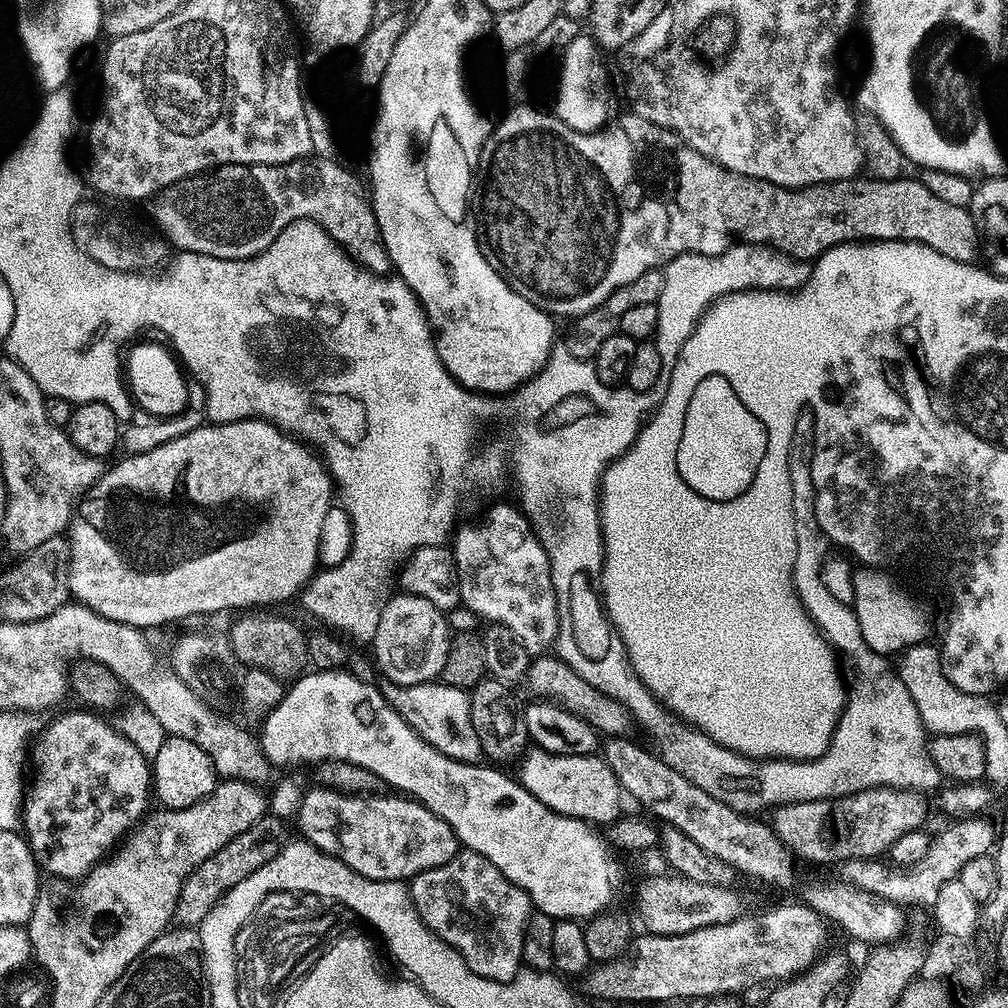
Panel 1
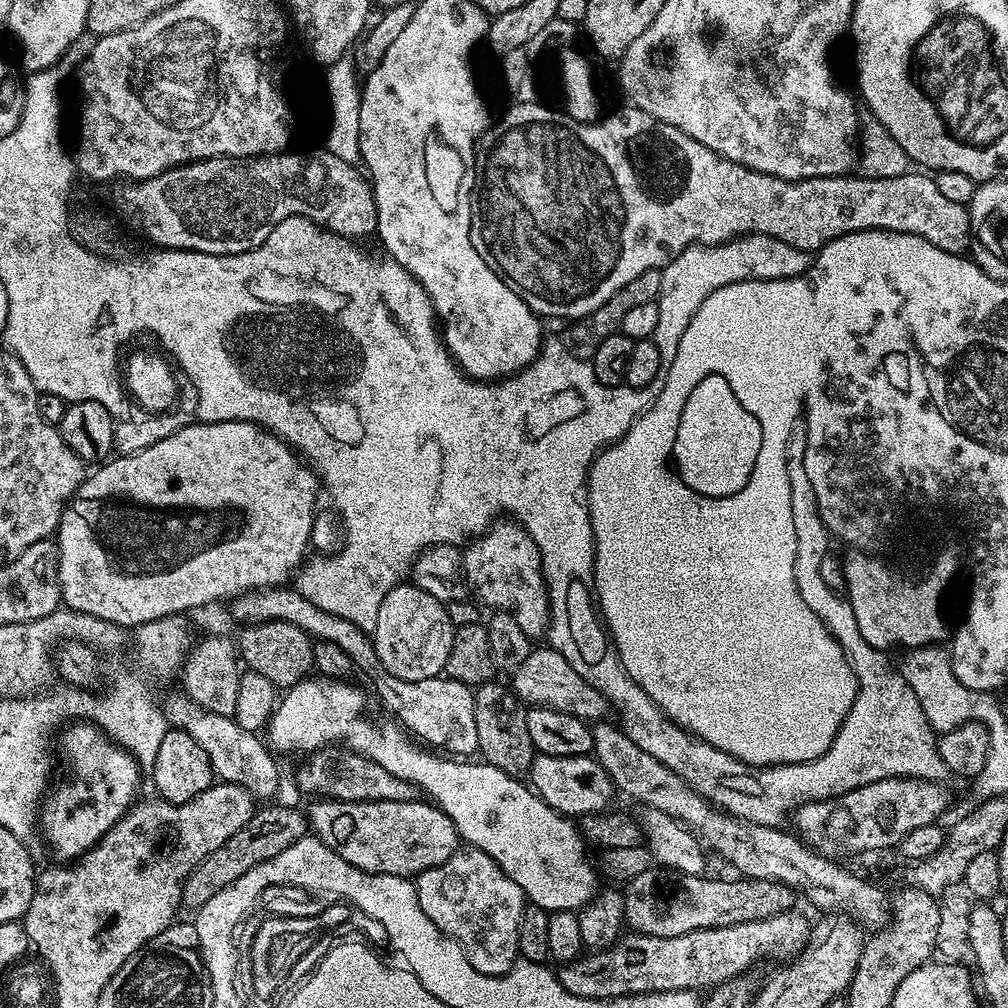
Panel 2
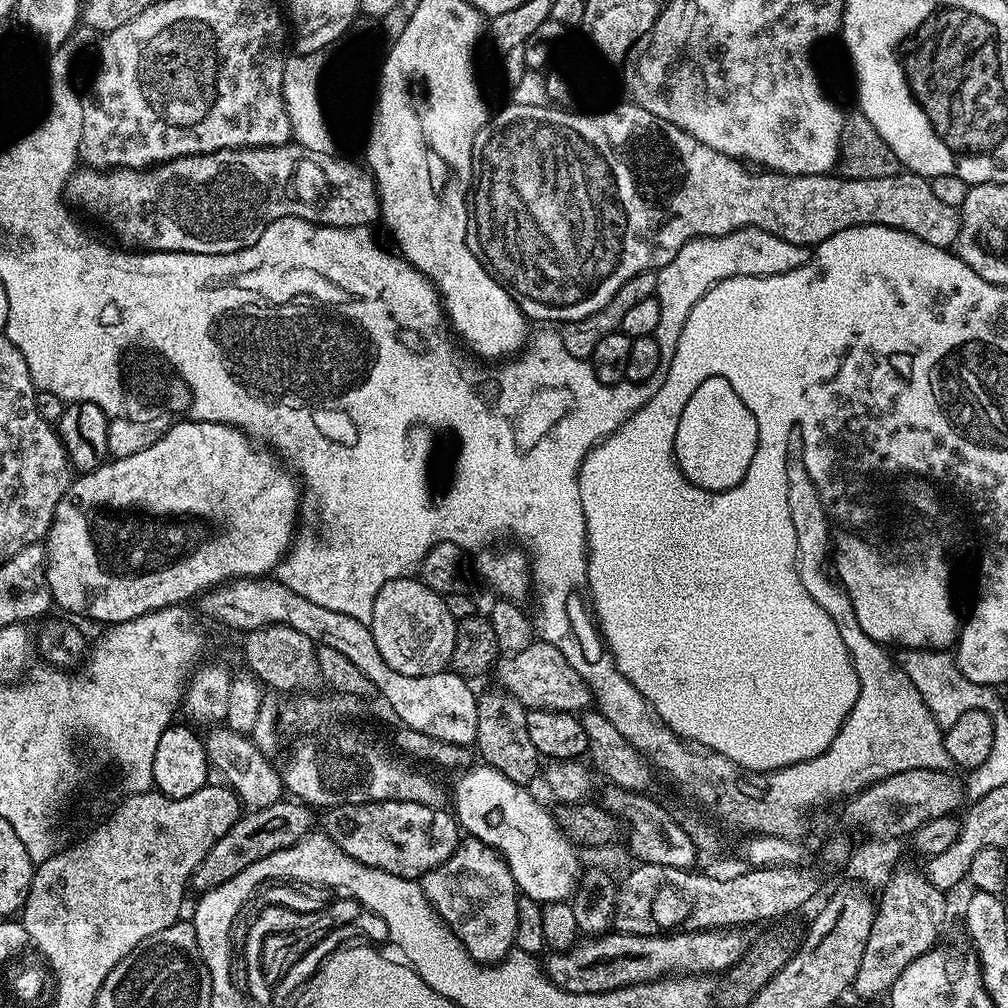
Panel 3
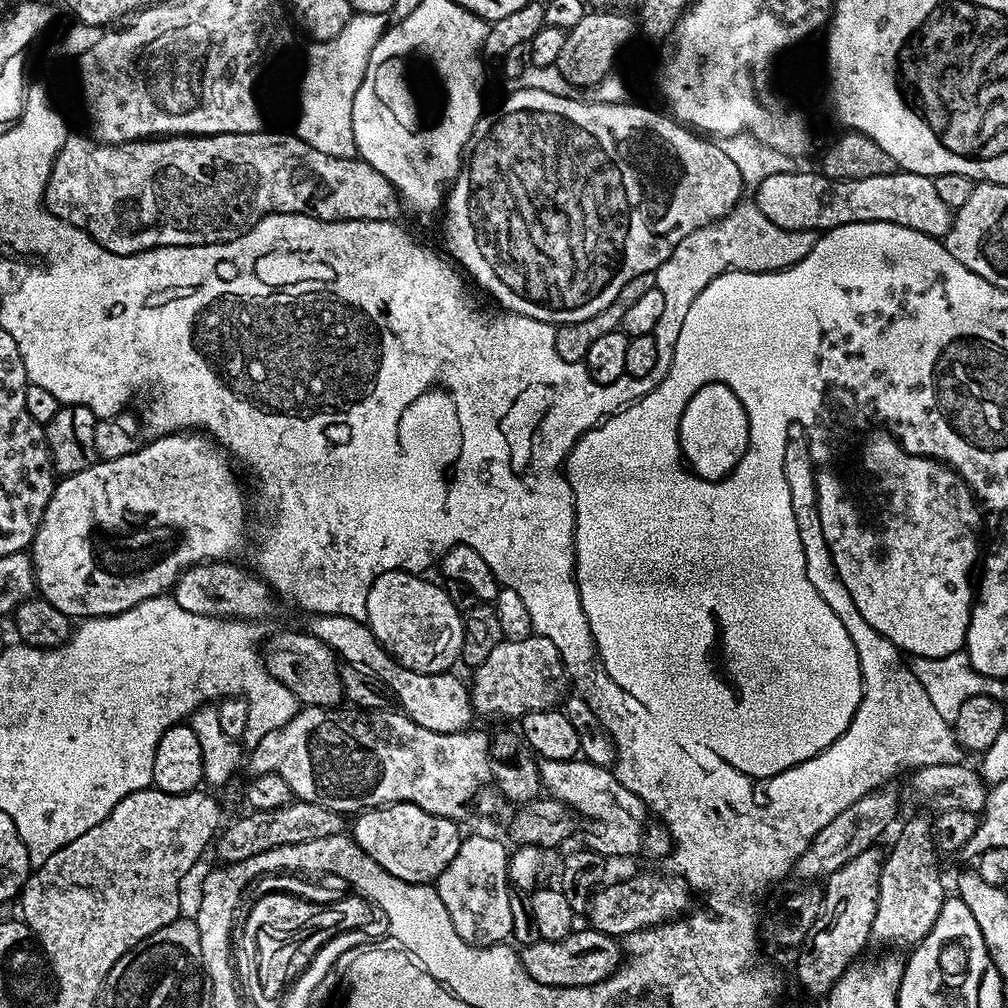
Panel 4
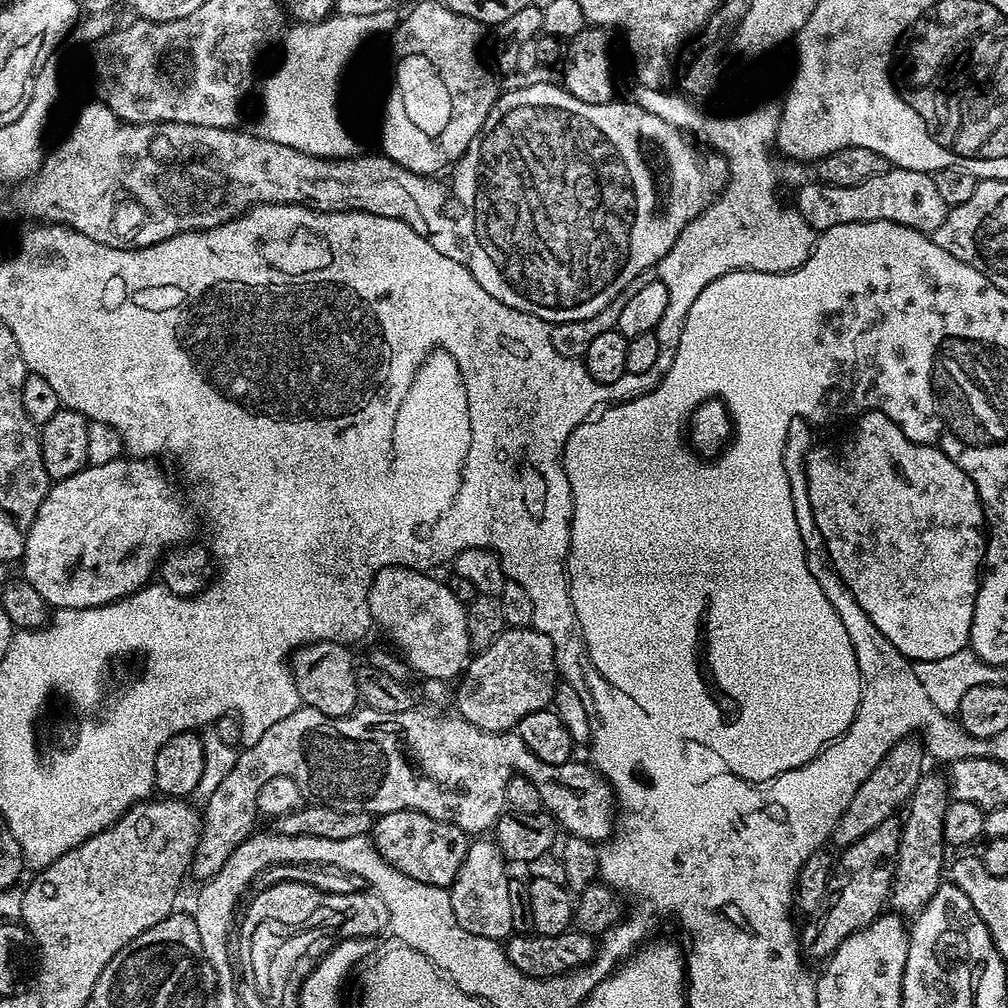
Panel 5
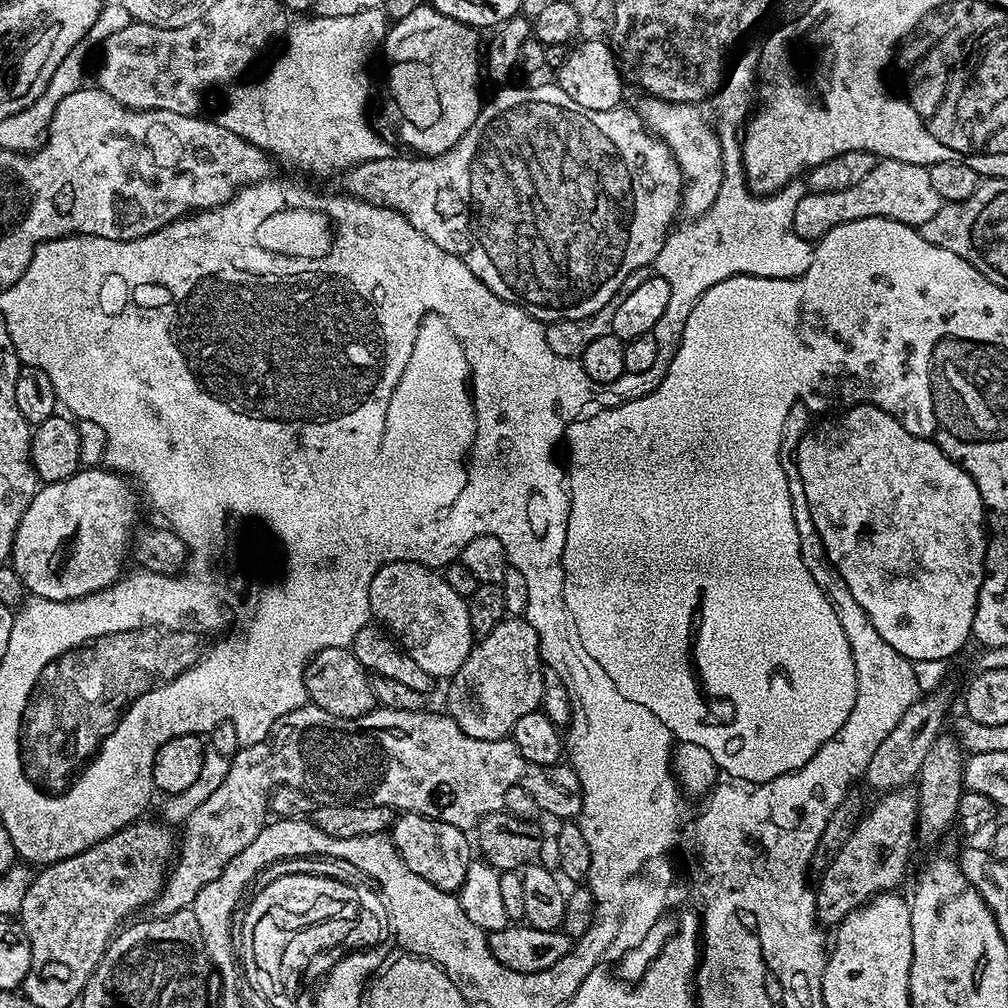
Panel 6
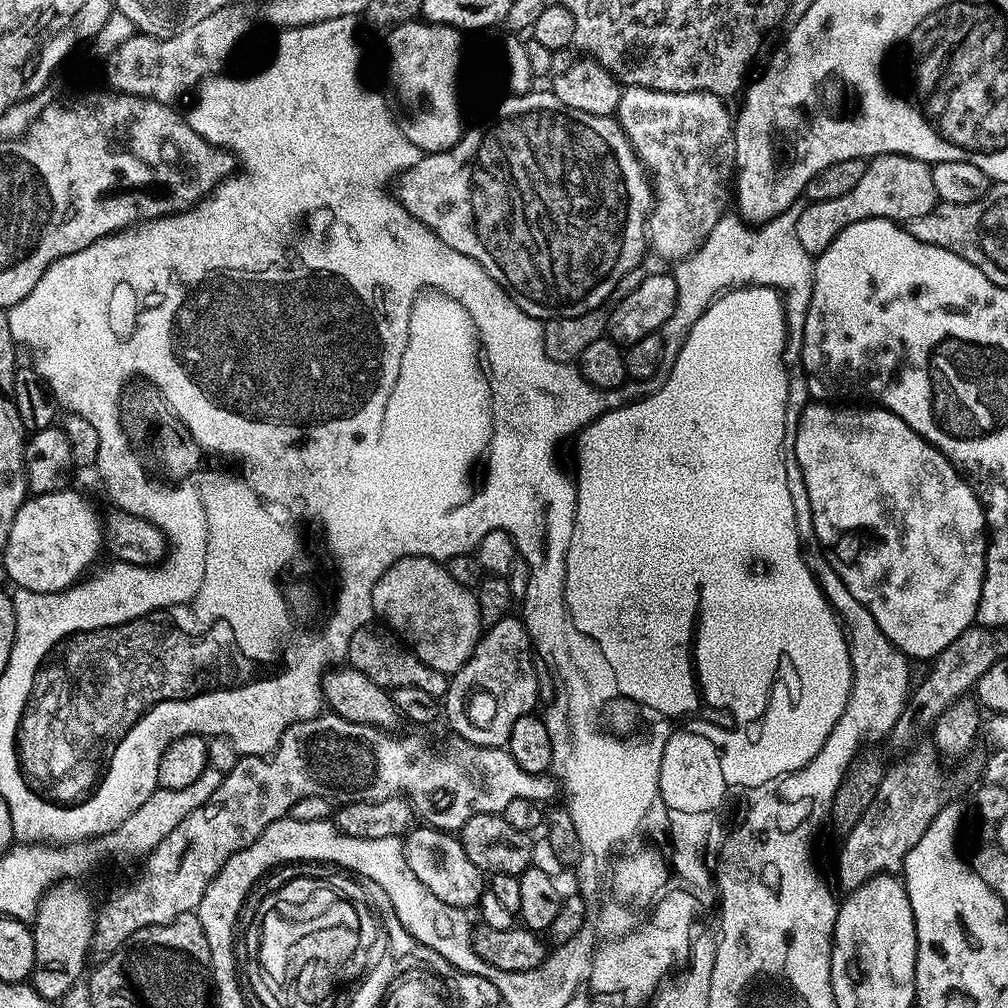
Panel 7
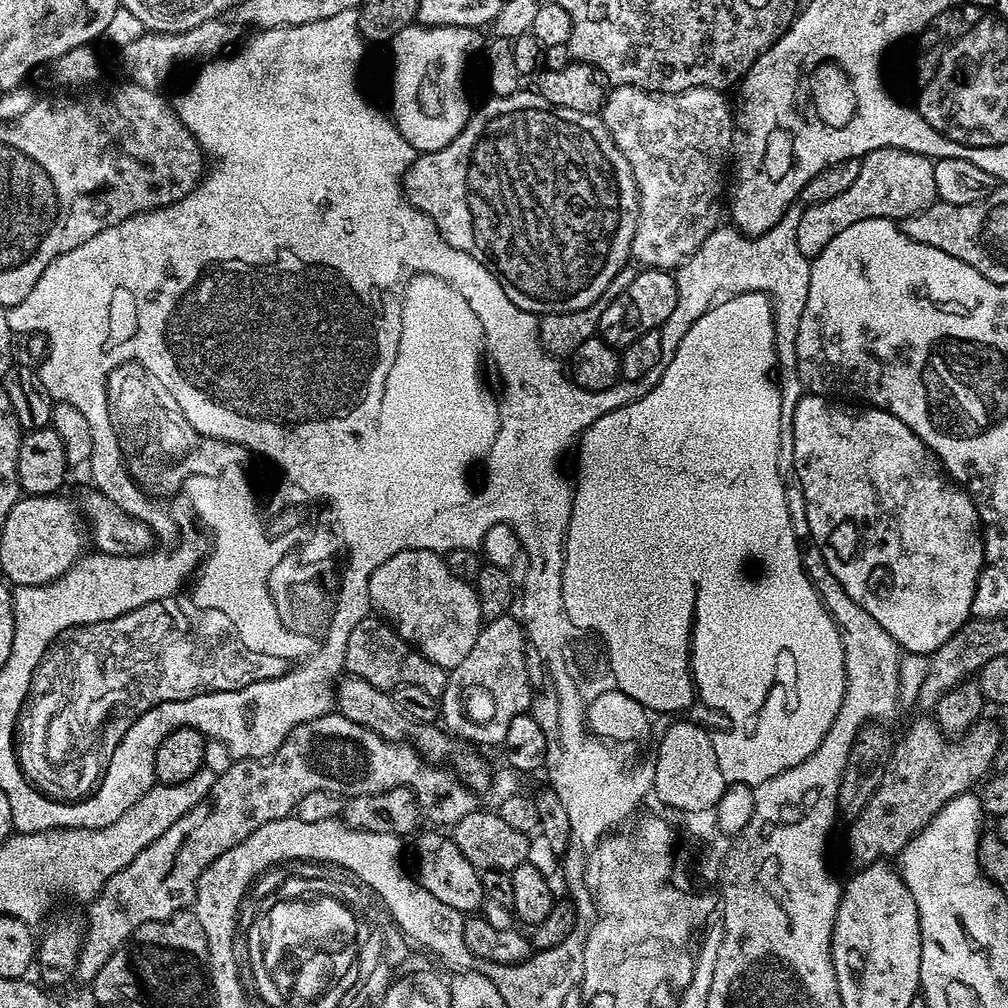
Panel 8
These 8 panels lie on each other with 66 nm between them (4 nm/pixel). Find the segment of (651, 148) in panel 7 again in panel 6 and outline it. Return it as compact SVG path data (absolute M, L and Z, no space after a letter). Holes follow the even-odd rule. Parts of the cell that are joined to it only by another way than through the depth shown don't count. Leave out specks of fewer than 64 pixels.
M644 98L644 101L638 105L638 111L641 118L644 120L644 125L648 128L649 132L652 135L659 138L664 142L664 145L668 147L672 151L672 157L676 159L678 162L678 166L680 167L681 174L684 175L684 191L682 193L682 208L686 213L689 212L689 217L699 218L704 215L704 213L710 210L710 206L714 206L714 200L718 198L718 190L722 186L722 178L724 177L724 163L722 162L722 146L720 145L720 136L716 133L715 127L710 123L709 117L708 120L703 116L702 113L699 112L699 107L696 107L693 103L691 104L672 104L669 100L658 100L655 98Z

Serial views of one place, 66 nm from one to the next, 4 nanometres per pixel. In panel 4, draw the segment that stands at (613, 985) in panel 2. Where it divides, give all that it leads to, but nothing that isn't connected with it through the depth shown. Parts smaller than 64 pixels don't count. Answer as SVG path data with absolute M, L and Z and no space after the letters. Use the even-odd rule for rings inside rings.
M590 926L573 930L561 940L542 940L525 944L519 949L524 972L534 978L534 982L555 988L577 988L594 986L612 976L622 959L621 945L617 937L595 932Z

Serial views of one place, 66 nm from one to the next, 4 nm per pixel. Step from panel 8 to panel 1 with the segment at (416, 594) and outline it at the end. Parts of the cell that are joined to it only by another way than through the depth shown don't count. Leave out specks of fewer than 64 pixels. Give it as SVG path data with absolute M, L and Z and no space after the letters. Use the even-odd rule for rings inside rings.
M399 594L383 601L378 630L370 645L376 651L376 664L393 684L427 684L435 681L446 664L446 650L450 639L448 617L434 602L421 596Z

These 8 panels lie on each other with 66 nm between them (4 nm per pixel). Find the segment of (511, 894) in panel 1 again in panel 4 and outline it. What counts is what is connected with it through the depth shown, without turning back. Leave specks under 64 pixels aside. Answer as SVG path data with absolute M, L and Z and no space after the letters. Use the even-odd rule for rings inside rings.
M468 836L461 839L454 862L434 881L438 898L442 898L454 930L466 942L487 946L503 944L512 935L510 926L510 852L492 836Z

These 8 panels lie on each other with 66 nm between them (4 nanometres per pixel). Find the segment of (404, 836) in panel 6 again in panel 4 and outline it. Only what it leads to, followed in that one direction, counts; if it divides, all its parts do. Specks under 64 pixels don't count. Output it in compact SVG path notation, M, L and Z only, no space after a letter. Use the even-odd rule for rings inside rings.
M386 804L383 808L369 808L351 821L350 835L356 845L386 874L394 874L394 878L402 878L402 882L411 884L432 884L442 874L450 862L454 862L454 854L458 854L458 846L462 839L457 821L447 820L438 814L430 814L413 804Z

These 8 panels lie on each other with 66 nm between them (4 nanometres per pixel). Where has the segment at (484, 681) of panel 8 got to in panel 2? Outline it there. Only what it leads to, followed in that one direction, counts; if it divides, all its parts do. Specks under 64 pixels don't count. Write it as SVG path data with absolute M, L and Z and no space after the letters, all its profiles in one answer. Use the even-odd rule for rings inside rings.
M533 647L529 656L511 673L511 691L528 706L553 708L585 722L603 721L610 712L607 698L594 690L594 686L590 686L590 682L586 682L582 674L578 674L578 670L574 670L574 666L570 666L570 662L566 662L566 658L562 658L555 648L543 647Z

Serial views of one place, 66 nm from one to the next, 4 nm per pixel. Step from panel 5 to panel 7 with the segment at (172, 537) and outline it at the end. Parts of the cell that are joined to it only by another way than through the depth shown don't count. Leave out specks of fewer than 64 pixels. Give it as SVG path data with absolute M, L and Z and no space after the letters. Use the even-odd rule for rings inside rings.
M72 491L33 495L18 510L14 526L10 526L10 538L2 550L6 574L16 588L31 592L65 592L99 558L100 548L102 552L106 544L102 516L100 520L82 493Z

